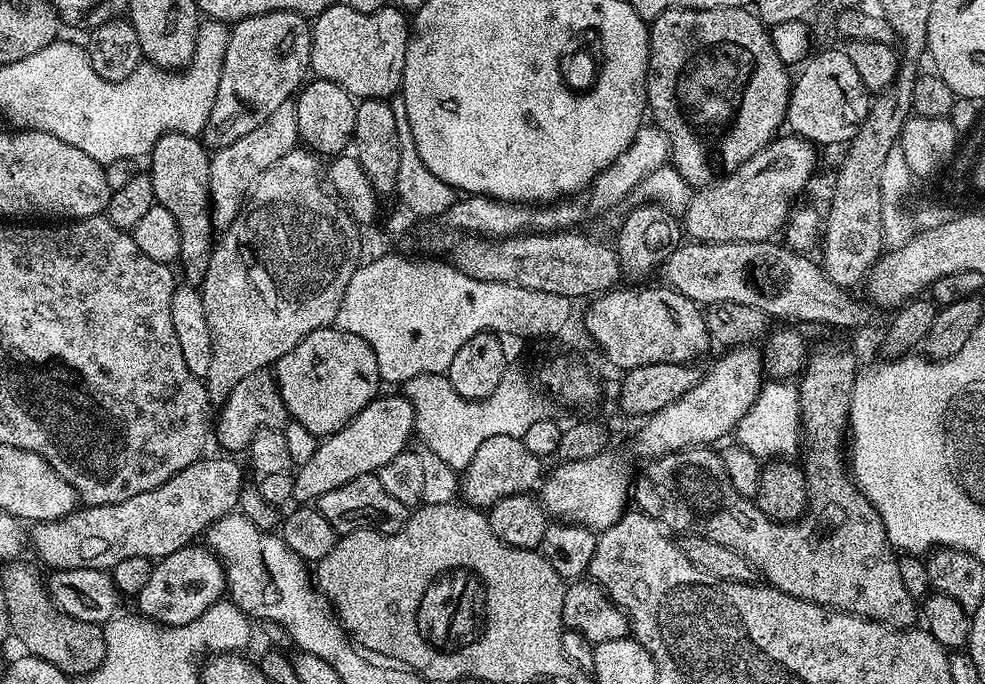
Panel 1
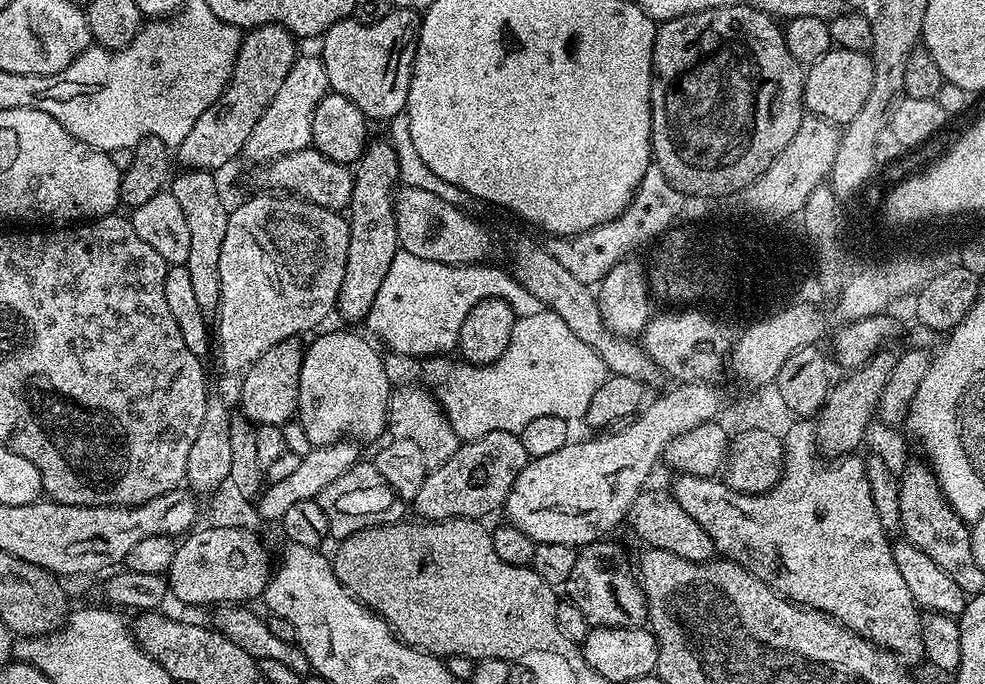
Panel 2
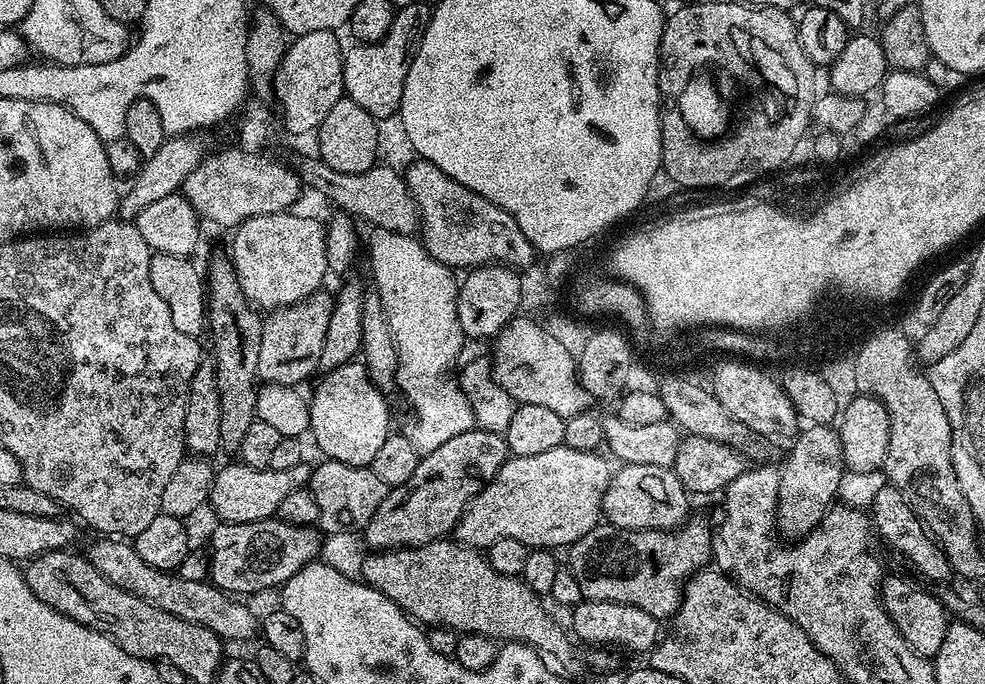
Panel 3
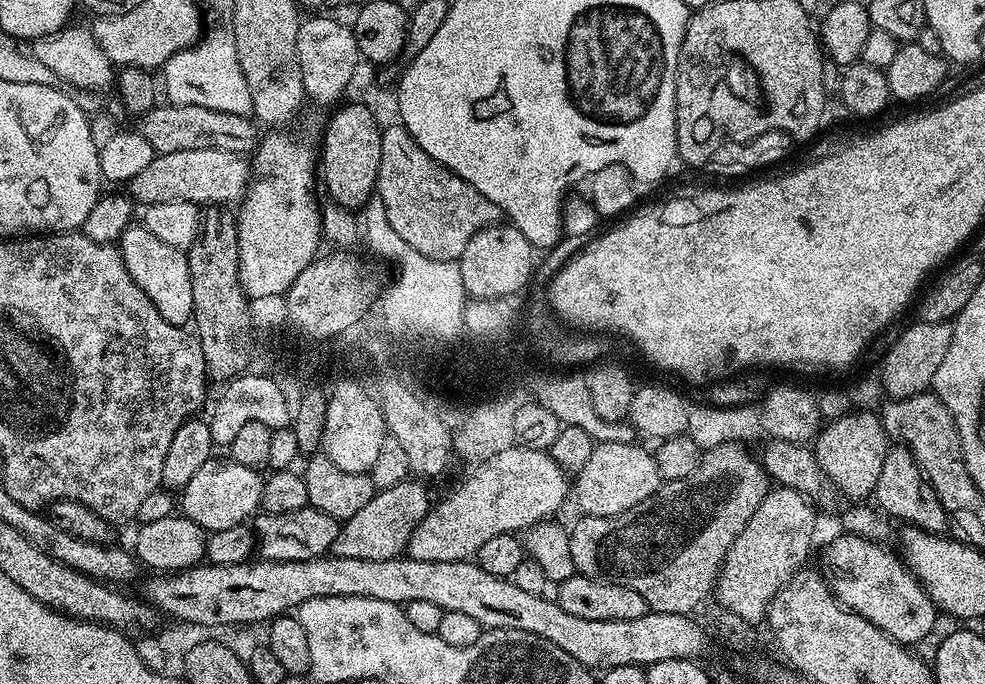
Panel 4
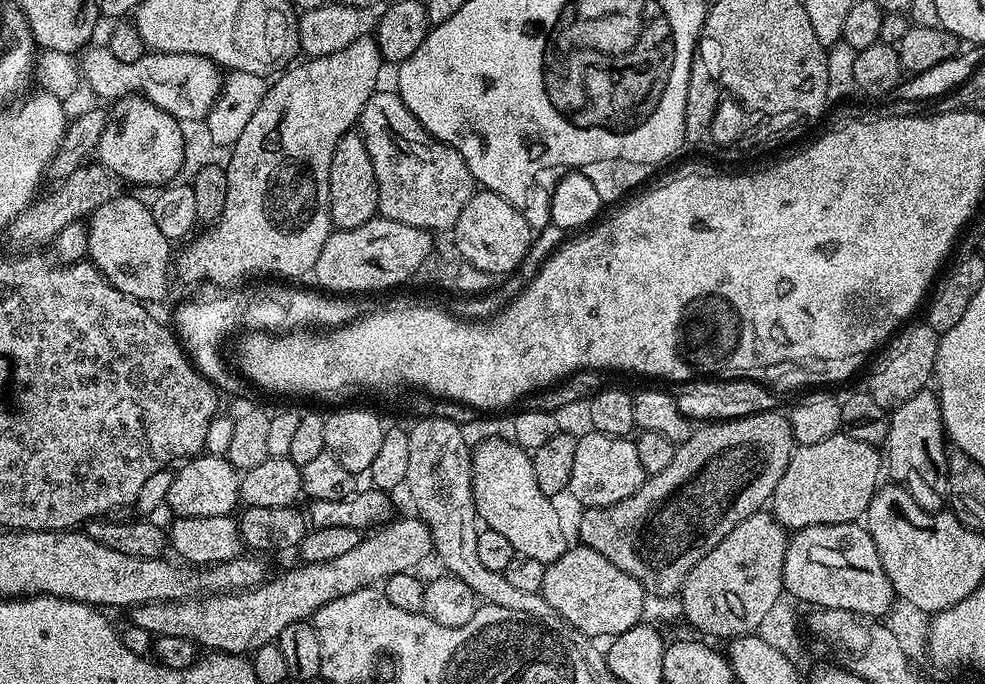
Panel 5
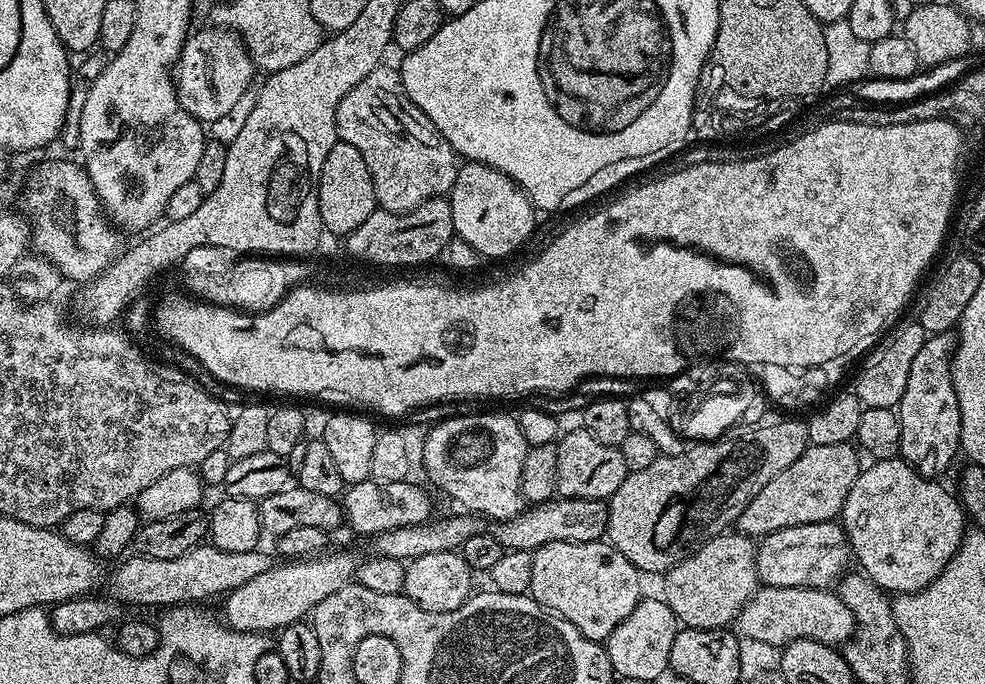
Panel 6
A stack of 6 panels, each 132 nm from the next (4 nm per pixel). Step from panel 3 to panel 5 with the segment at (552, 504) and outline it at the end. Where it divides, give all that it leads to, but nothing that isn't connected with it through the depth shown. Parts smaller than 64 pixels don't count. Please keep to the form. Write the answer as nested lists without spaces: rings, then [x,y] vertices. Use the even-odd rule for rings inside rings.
[[[412,514],[405,520],[392,518],[369,531],[352,550],[338,558],[321,564],[301,563],[300,568],[292,568],[273,580],[265,579],[260,587],[244,592],[137,604],[131,609],[130,624],[148,630],[153,637],[186,638],[196,641],[204,650],[244,656],[256,652],[258,646],[273,643],[290,622],[308,620],[326,602],[334,602],[334,598],[379,585],[392,575],[411,573],[433,552],[431,531],[421,519]]]

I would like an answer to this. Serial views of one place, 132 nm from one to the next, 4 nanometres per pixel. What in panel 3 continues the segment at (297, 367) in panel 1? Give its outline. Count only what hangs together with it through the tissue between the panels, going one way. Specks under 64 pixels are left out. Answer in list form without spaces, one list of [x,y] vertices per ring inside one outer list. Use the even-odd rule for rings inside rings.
[[[349,362],[323,373],[320,385],[310,393],[310,436],[329,460],[366,468],[374,462],[374,454],[390,435],[388,404],[385,393],[372,384],[367,368],[360,362]]]

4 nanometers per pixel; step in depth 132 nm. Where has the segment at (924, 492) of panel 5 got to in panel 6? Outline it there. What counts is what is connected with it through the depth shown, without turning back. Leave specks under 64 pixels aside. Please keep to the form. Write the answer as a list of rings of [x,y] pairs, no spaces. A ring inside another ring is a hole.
[[[937,332],[925,339],[922,350],[918,350],[918,358],[914,358],[910,366],[910,378],[906,378],[906,390],[898,405],[902,426],[901,459],[929,478],[940,477],[960,450],[960,411],[952,381],[956,341],[952,332]]]

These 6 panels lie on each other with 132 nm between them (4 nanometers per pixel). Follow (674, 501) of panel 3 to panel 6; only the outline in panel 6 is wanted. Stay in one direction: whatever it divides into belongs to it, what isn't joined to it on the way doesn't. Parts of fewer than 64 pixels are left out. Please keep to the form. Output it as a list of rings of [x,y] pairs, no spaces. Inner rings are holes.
[[[576,426],[573,432],[568,432],[559,437],[556,444],[558,454],[558,482],[556,491],[566,500],[603,500],[622,486],[628,476],[626,458],[622,458],[619,448],[602,446],[594,434],[590,434],[583,426]]]

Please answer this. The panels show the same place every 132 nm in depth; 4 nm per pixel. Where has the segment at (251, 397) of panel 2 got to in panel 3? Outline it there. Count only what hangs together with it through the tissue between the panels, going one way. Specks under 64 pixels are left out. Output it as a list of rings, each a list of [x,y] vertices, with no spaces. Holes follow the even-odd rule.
[[[324,290],[315,292],[307,296],[305,300],[299,300],[297,304],[277,308],[267,315],[262,330],[262,347],[258,349],[258,370],[256,371],[257,377],[264,384],[300,386],[303,380],[311,378],[312,371],[320,368],[322,346],[326,343],[326,325],[330,322],[333,302],[333,297],[329,293],[327,296],[326,292]]]

